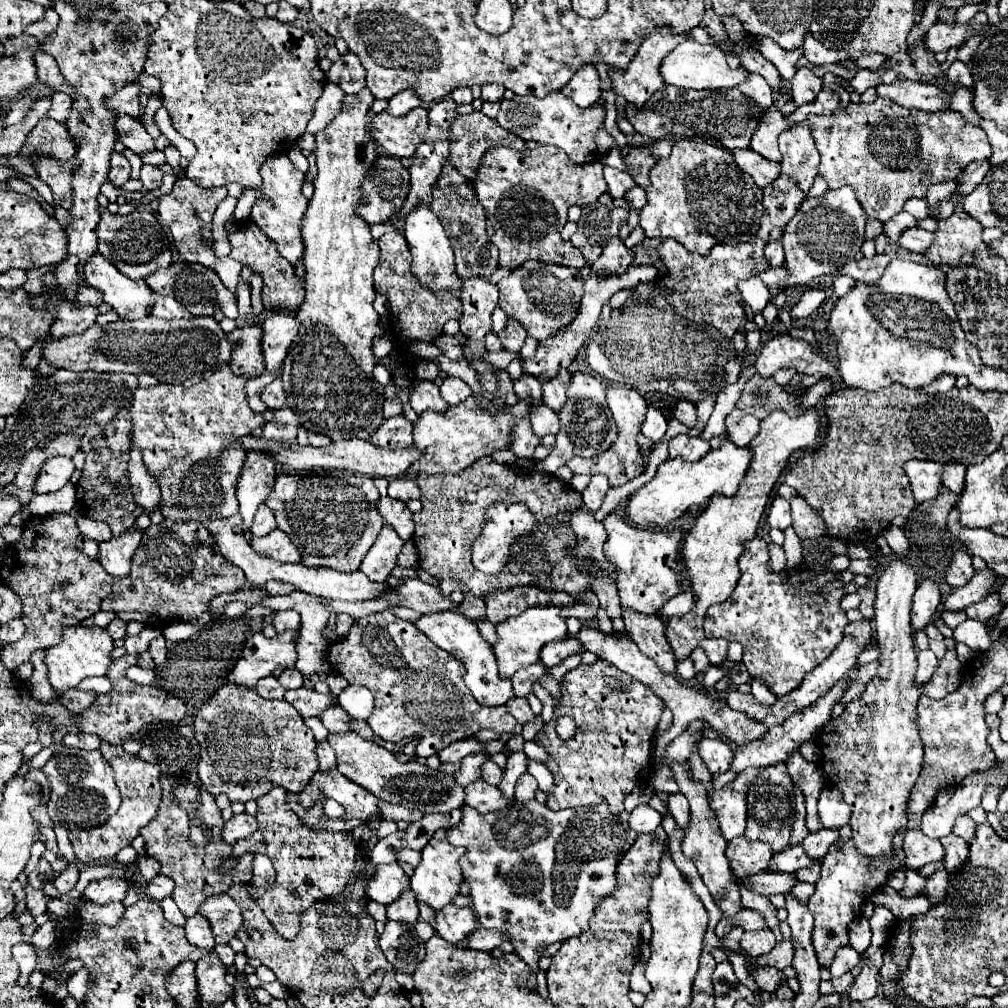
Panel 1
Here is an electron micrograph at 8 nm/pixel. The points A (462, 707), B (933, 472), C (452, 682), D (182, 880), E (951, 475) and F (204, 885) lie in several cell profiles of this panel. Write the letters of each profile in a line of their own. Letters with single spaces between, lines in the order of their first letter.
A C
B
D F
E

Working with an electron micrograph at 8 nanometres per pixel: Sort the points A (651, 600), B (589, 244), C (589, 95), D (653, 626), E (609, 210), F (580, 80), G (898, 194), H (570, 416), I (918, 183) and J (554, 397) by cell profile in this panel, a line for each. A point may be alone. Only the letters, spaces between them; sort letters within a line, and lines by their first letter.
A
B E
C F
D
G I
H
J

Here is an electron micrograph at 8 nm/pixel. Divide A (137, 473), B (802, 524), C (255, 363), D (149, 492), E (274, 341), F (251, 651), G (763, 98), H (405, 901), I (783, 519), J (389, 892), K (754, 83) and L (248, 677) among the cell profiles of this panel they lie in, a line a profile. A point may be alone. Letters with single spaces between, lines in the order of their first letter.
A D
B
C
E
F L
G K
H
I
J

